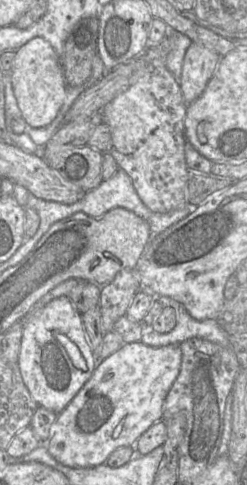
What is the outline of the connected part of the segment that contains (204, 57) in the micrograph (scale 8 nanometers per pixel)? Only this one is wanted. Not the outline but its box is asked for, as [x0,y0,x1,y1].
[180,42,219,103]

